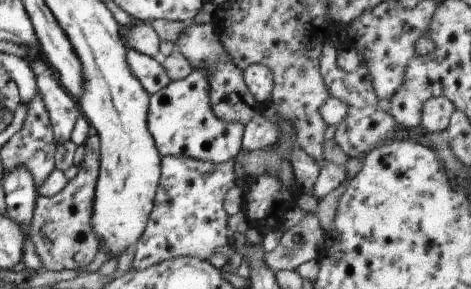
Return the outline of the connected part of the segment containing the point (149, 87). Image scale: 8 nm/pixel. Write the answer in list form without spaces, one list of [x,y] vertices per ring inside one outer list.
[[[126,47],[125,62],[131,74],[149,96],[161,90],[170,81],[160,65],[159,59],[152,59],[135,49]]]

